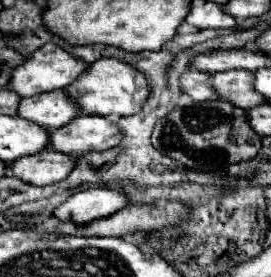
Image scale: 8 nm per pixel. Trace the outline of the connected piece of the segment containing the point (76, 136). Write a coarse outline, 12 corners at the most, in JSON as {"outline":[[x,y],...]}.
{"outline":[[77,116],[49,134],[47,148],[69,156],[107,150],[119,128]]}

